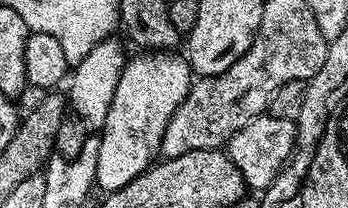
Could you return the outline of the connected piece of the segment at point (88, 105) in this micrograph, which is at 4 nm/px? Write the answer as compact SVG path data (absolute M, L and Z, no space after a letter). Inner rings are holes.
M110 37L103 40L87 57L81 59L80 63L72 68L68 76L67 84L67 107L70 112L77 114L77 120L73 127L62 126L56 141L56 150L62 151L67 158L73 159L85 147L85 135L100 132L107 117L112 97L115 93L116 83L120 79L121 71L127 62L127 54L116 43L116 38ZM73 75L73 76L72 76Z

